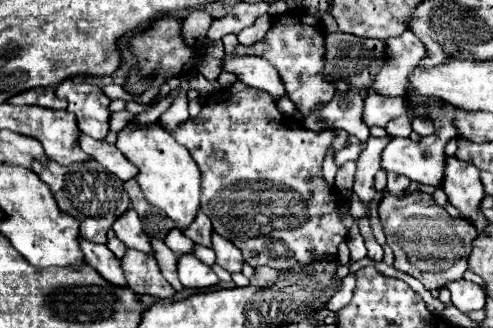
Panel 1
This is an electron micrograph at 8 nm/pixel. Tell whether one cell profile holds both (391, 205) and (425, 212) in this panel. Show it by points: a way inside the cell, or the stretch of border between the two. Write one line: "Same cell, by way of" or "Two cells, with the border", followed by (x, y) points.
Same cell, by way of (408, 211)

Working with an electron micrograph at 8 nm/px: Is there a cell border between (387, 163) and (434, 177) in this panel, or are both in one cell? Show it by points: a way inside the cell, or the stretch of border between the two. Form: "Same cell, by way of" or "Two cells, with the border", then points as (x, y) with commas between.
Same cell, by way of (390, 164), (420, 167)

